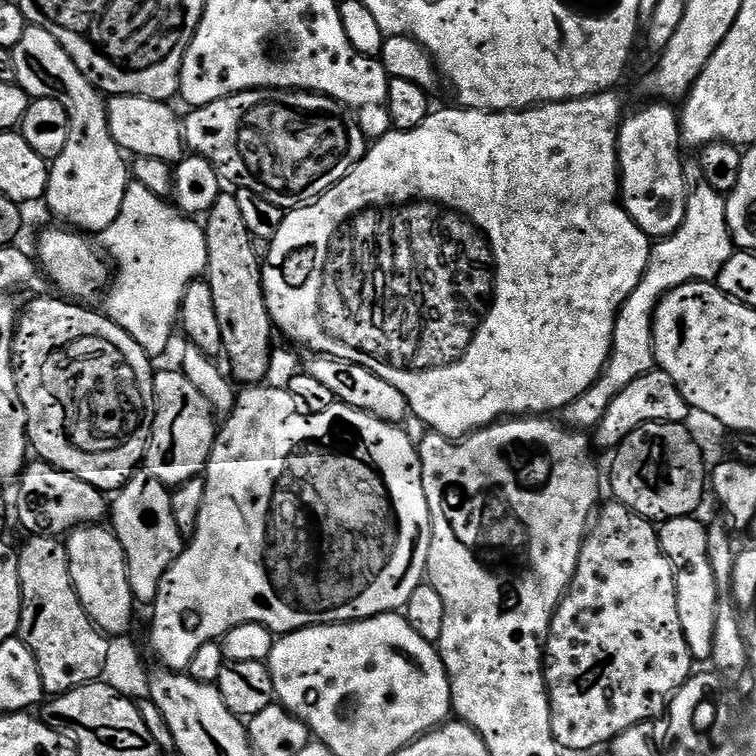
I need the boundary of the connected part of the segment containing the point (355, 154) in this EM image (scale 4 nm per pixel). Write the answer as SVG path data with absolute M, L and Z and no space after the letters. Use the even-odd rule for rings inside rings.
M257 90L255 92L239 92L233 96L222 98L218 102L210 102L201 108L193 108L183 117L184 142L189 153L206 158L214 166L214 170L220 176L225 185L232 184L233 189L245 188L254 190L254 194L262 194L262 198L280 205L288 210L293 207L294 202L311 202L326 190L330 190L338 183L349 170L362 159L368 151L370 144L360 128L360 123L355 115L345 105L331 100L329 96L322 96L319 92L297 92L295 90Z

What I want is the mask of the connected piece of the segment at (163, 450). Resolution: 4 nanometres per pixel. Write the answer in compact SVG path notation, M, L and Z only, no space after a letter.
M157 371L153 375L156 406L152 413L148 452L144 456L148 475L169 486L190 482L190 478L201 475L207 469L218 431L218 420L210 402L198 394L198 389L185 378L183 371L175 371Z

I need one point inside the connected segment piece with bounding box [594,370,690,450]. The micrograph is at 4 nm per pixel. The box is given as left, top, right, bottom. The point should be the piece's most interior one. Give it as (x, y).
(651, 399)

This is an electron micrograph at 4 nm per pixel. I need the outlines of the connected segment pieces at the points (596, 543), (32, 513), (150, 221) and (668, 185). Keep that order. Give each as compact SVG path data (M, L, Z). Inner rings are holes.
M605 503L599 509L591 525L586 537L584 552L578 558L574 578L564 592L564 597L560 599L548 631L548 639L544 641L544 681L548 687L552 733L561 749L569 748L572 752L588 752L591 748L598 747L599 744L607 745L615 740L618 734L630 730L635 724L643 724L646 720L659 717L665 711L669 699L675 696L676 691L688 681L688 677L694 672L692 668L694 661L686 646L686 638L682 638L682 622L678 619L678 594L674 590L674 574L670 570L670 562L660 545L657 525L646 517L631 512L625 504L611 503L608 505Z
M43 462L29 463L18 477L19 484L16 504L14 500L14 516L20 519L28 536L60 538L73 528L99 525L103 521L100 519L103 516L105 519L110 512L110 500L105 493L90 486L90 482L82 482L82 478L74 478L74 474L66 474Z
M132 182L126 198L122 198L118 218L102 233L102 240L114 265L114 279L106 296L106 315L122 326L147 356L157 358L167 350L172 331L175 328L177 331L186 290L207 273L208 251L203 227L165 197L150 194L146 186Z
M652 102L620 125L616 158L620 165L620 199L630 218L649 238L672 236L682 226L688 194L685 161L680 160L680 126L675 107ZM673 108L673 109L672 109Z

